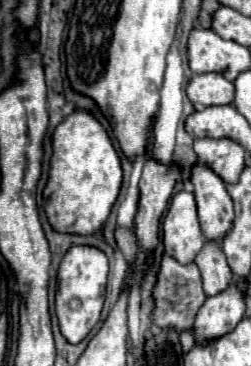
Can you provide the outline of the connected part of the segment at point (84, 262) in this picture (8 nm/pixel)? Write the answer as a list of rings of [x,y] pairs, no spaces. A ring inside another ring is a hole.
[[[75,244],[63,256],[61,266],[59,266],[59,290],[57,290],[57,296],[55,296],[55,310],[57,310],[61,334],[71,344],[81,342],[91,332],[91,328],[99,322],[101,310],[103,310],[103,302],[105,302],[107,272],[109,272],[109,260],[107,260],[105,252],[101,252],[95,246]],[[73,298],[81,300],[81,306],[77,310],[69,308],[69,302]]]

